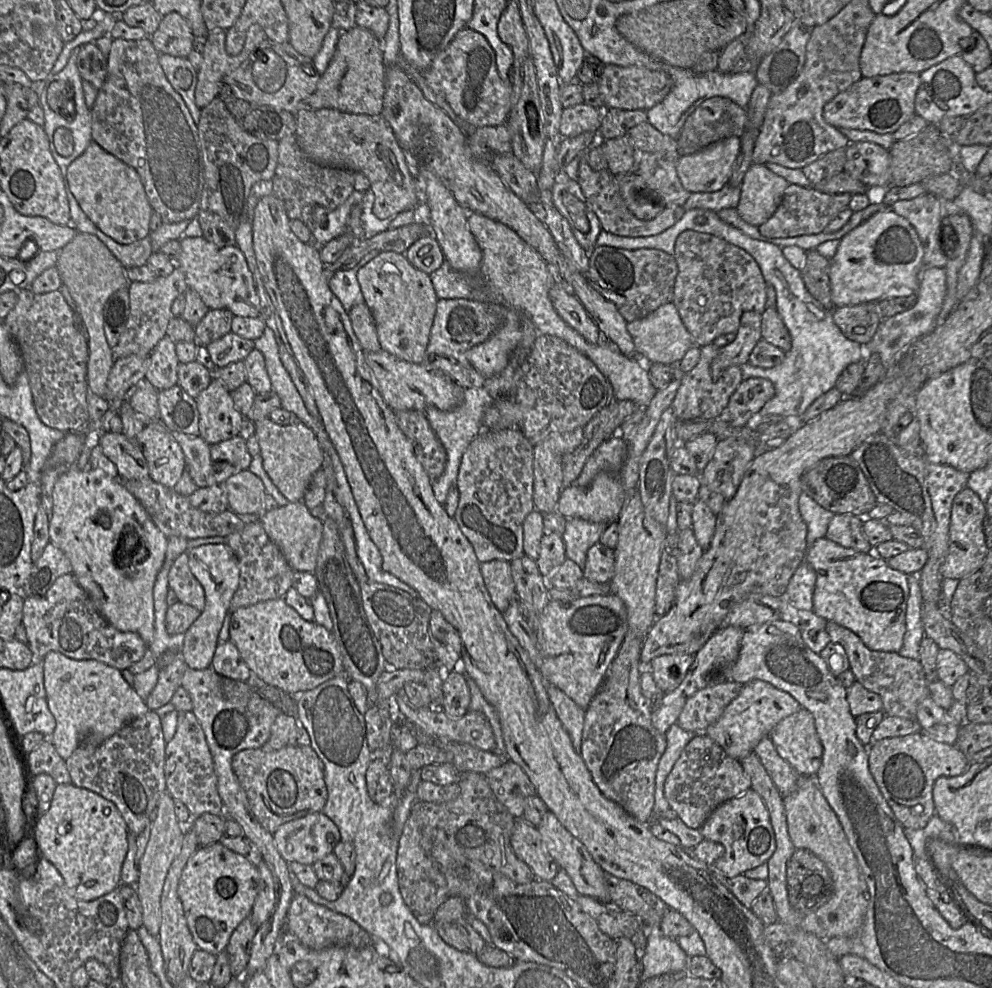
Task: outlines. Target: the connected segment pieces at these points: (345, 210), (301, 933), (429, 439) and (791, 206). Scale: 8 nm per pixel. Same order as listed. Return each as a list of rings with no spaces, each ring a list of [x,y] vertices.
[[[354,190],[348,199],[334,210],[316,206],[312,212],[312,240],[323,246],[347,232],[347,222],[352,208],[364,201],[365,193]]]
[[[294,894],[292,897],[292,901],[286,917],[285,931],[289,934],[288,938],[295,938],[307,948],[315,950],[331,946],[352,945],[357,947],[363,947],[373,944],[371,935],[362,927],[360,927],[350,917],[335,912],[323,905],[317,904],[303,894]]]
[[[395,411],[396,422],[413,445],[417,459],[434,481],[445,471],[447,454],[426,417],[425,411]]]
[[[789,184],[773,215],[758,226],[761,235],[770,238],[786,238],[824,232],[829,222],[841,211],[848,208],[852,194],[827,194],[812,186],[803,187]]]

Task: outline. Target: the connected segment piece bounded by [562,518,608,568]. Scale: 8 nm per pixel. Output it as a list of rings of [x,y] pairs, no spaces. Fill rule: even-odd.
[[[567,518],[566,529],[562,535],[566,557],[583,568],[588,549],[599,543],[607,525],[581,518]]]

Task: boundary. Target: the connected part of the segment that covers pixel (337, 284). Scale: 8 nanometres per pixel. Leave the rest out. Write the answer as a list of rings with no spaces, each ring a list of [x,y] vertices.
[[[371,251],[351,269],[336,272],[329,280],[328,286],[333,294],[339,299],[347,313],[357,304],[364,304],[365,299],[357,280],[358,270],[376,257],[378,251]]]

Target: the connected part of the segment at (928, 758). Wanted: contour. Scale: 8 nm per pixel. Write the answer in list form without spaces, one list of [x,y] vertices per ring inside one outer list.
[[[923,732],[871,743],[869,770],[880,792],[904,828],[923,829],[936,814],[933,785],[940,777],[957,777],[970,766],[970,759],[954,745],[933,740]]]

